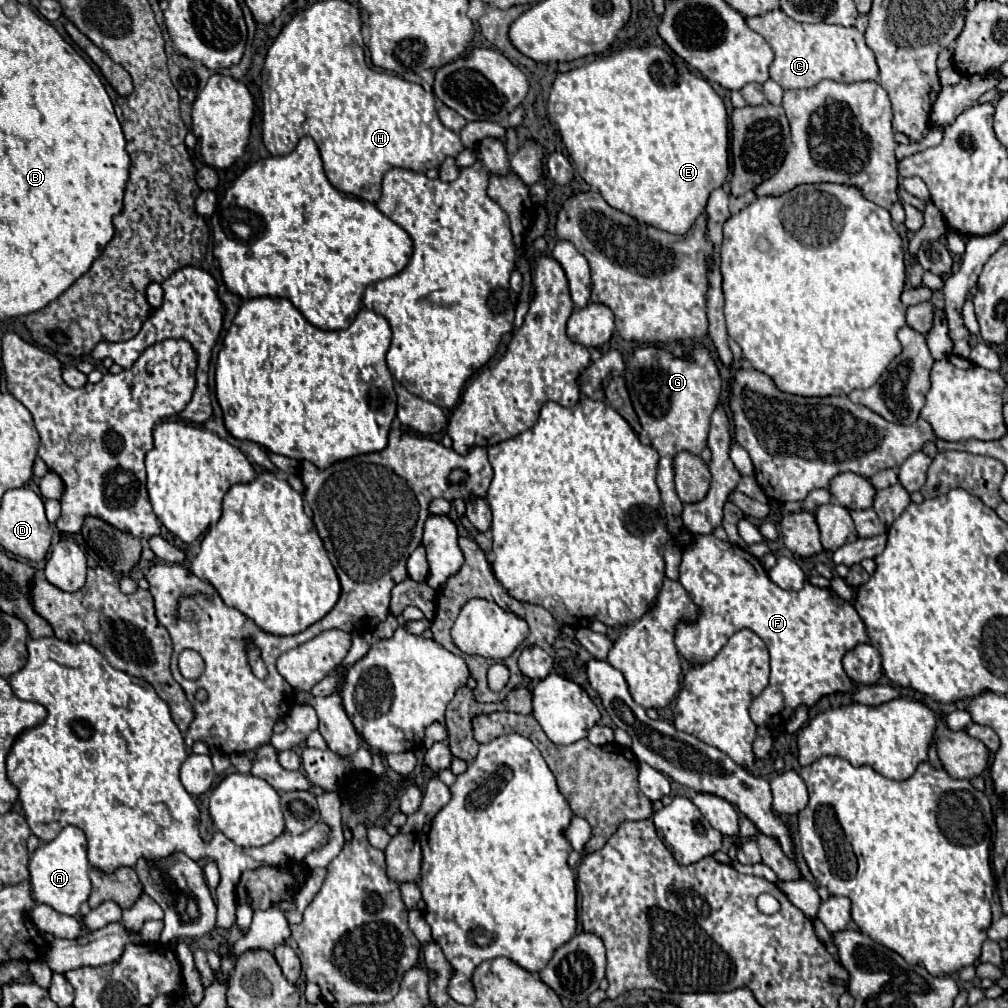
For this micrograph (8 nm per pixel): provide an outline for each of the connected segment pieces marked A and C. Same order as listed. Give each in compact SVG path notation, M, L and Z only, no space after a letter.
M65 826L59 836L51 842L43 842L29 860L29 882L37 904L47 904L53 910L69 916L77 916L83 902L91 894L89 860L87 860L87 838L77 826Z
M781 10L753 16L745 22L751 30L761 34L775 52L775 60L769 68L769 74L771 80L775 80L783 90L813 88L821 80L859 82L877 80L879 76L875 56L865 44L865 36L857 28L845 28L837 24L801 24L785 16L785 12Z

